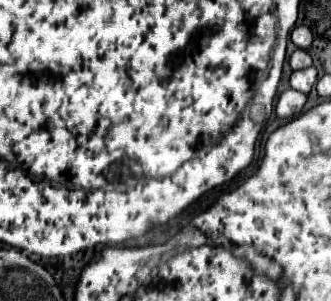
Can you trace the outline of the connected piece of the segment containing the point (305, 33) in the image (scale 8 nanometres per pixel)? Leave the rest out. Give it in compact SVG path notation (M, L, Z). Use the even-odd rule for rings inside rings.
M296 27L294 31L292 31L292 43L296 45L296 47L300 47L300 49L308 49L310 47L310 43L312 43L312 31L308 29L308 27Z

